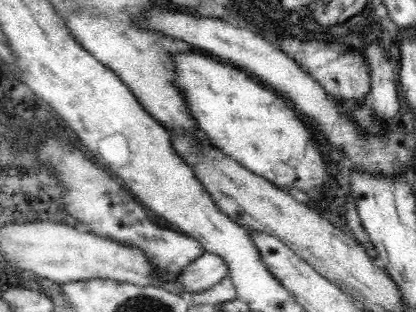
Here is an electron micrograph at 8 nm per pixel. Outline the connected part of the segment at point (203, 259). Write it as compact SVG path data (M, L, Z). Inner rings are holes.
M204 252L198 259L183 268L181 283L187 287L191 295L220 283L222 278L228 275L228 266L219 255Z

